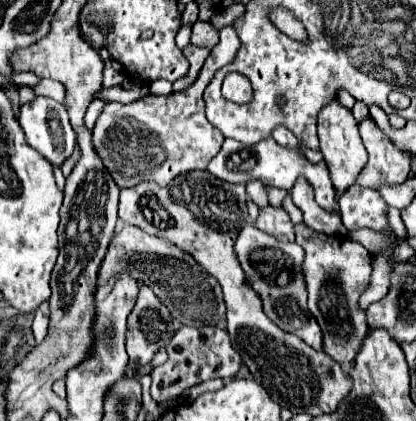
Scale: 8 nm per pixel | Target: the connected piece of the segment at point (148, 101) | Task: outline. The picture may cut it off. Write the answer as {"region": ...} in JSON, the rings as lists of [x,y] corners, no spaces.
{"region":[[[224,26],[220,30],[220,42],[212,48],[206,64],[200,70],[196,82],[168,96],[148,94],[132,104],[108,102],[96,120],[96,130],[92,134],[92,144],[98,150],[100,160],[120,188],[132,188],[142,180],[152,180],[156,184],[170,184],[174,176],[192,170],[206,170],[206,164],[216,156],[224,142],[222,132],[212,128],[204,114],[204,88],[214,78],[216,70],[230,64],[240,48],[238,34],[234,26]]]}

